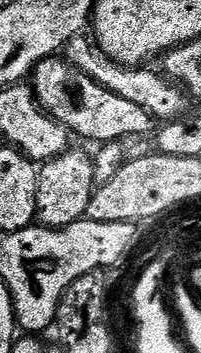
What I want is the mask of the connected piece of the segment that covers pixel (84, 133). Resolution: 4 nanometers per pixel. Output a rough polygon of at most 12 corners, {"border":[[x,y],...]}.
{"border":[[63,57],[30,82],[68,132],[120,142],[155,131],[154,117]]}

